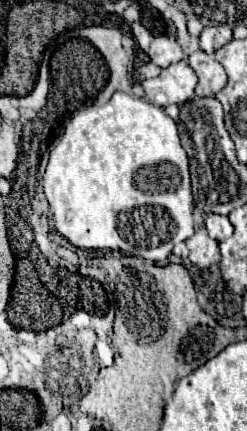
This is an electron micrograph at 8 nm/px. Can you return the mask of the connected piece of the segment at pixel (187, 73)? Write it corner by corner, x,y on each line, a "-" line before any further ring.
186,60
164,68
158,78
142,80
146,98
154,106
188,102
190,98
194,98
196,84
198,84
198,76
194,74
194,70

